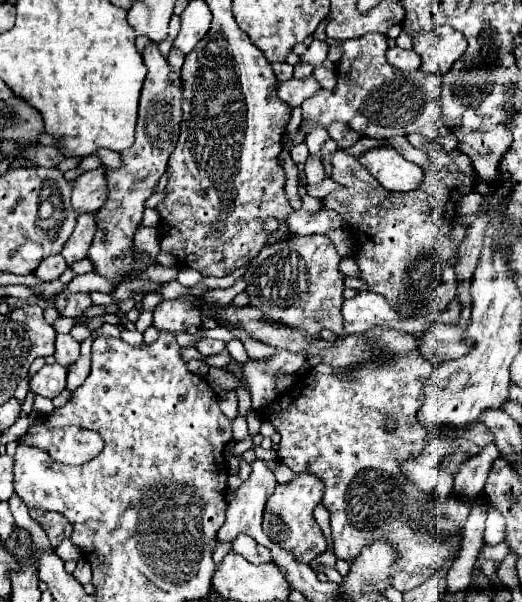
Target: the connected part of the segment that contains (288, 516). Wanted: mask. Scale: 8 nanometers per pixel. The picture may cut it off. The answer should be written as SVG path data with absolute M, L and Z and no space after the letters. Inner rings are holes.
M300 472L290 482L278 484L274 494L266 502L264 510L266 536L280 548L292 552L294 560L302 564L308 564L326 550L326 538L314 520L314 508L322 504L322 490L324 490L322 480L318 480L318 476L310 472Z

